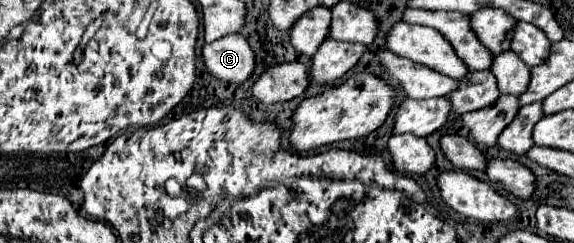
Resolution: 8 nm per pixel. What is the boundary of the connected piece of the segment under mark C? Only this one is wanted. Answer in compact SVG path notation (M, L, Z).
M228 34L226 38L218 38L210 44L202 46L202 60L206 70L218 78L218 80L226 80L226 82L244 82L252 70L254 70L254 52L250 50L246 38L242 38L240 34Z

